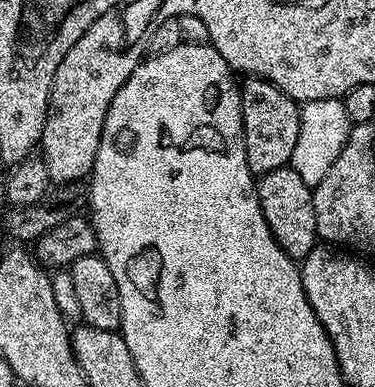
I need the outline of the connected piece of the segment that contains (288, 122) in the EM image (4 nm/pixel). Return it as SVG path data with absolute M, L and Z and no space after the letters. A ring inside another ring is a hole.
M246 77L240 87L249 171L254 176L260 176L275 172L275 168L288 166L291 152L295 152L295 140L299 140L300 105L294 102L291 96L284 94L278 86L262 78Z

